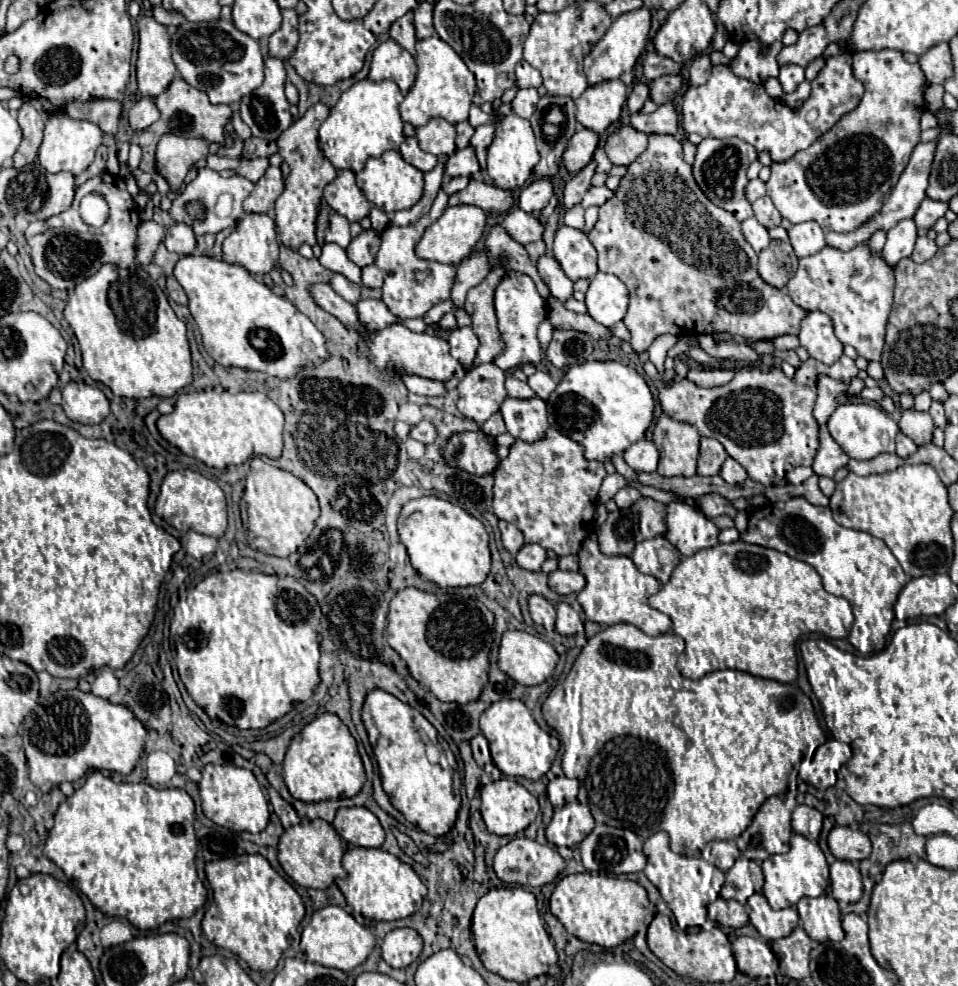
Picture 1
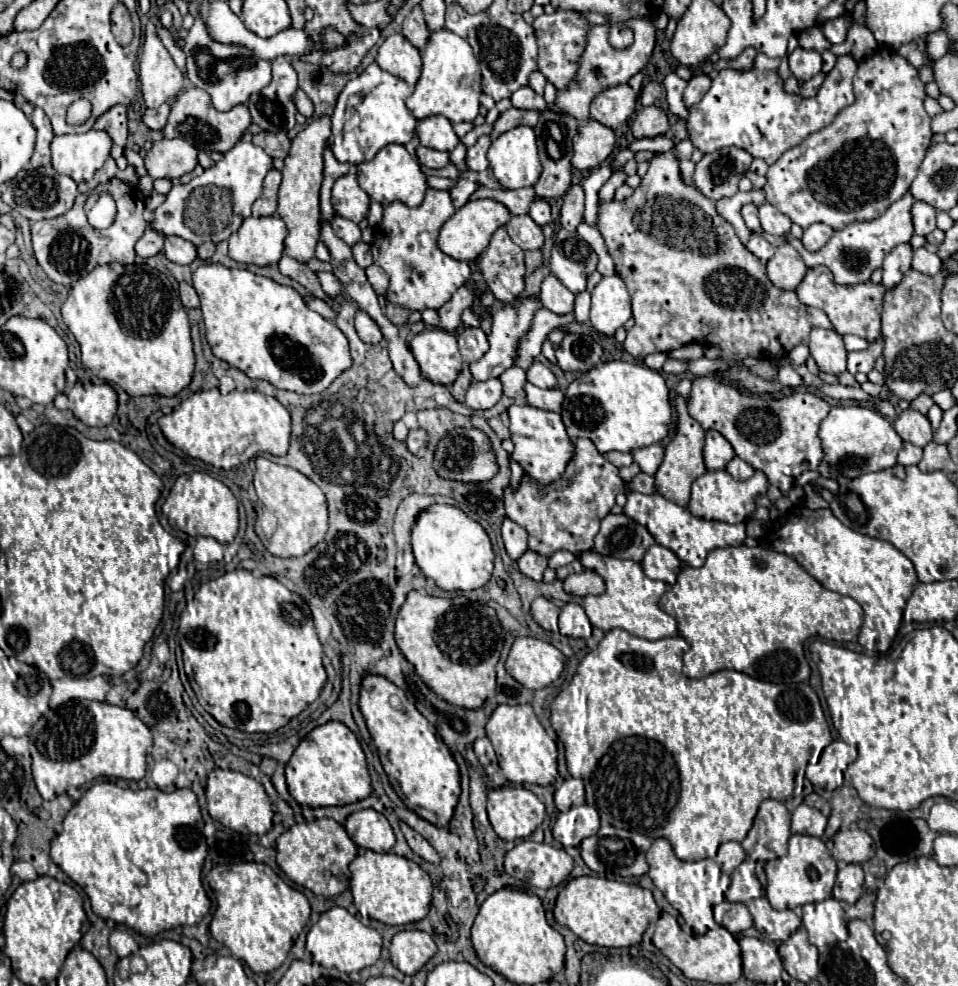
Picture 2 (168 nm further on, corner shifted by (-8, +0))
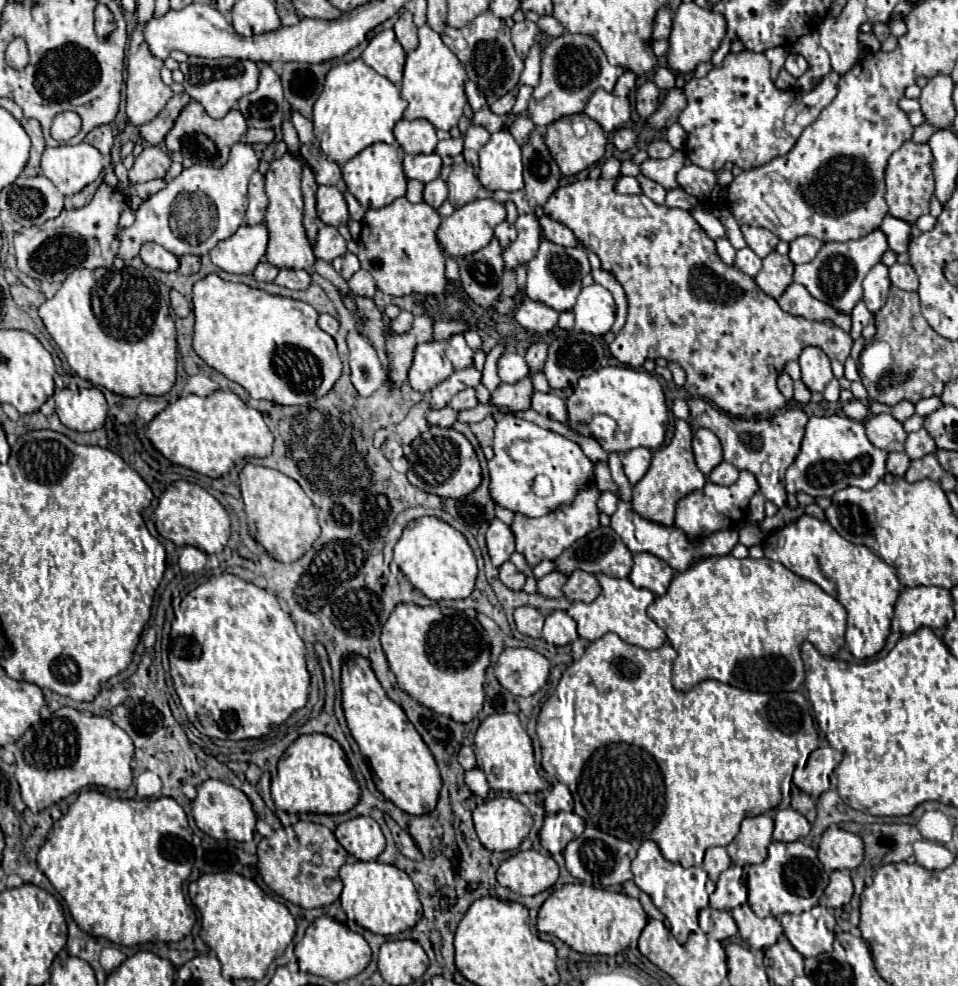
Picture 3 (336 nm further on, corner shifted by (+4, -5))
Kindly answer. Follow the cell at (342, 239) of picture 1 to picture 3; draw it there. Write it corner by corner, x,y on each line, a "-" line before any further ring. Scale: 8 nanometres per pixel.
322,223
320,231
318,231
318,241
316,241
316,247
314,247
314,257
330,263
332,259
336,259
344,253
346,253
344,237
338,233
336,227

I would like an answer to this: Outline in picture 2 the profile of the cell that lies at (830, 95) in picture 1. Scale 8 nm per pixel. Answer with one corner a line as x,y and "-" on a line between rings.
758,52
750,70
724,68
712,78
710,90
690,108
690,118
686,122
690,140
702,154
736,146
748,150
752,158
774,164
782,152
798,146
806,136
828,126
842,108
854,102
852,78
858,62
850,56
840,56
836,60
836,66
826,74
824,84
814,98
784,92
778,66
780,58
768,58

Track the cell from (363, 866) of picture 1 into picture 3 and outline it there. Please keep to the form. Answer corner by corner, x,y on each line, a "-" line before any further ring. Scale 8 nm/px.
356,861
340,867
340,879
344,889
339,901
347,921
353,921
376,935
386,937
394,937
418,923
422,905
412,879
402,869
380,861

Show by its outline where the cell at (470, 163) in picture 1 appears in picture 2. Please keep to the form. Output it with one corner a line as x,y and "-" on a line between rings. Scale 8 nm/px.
480,136
478,142
472,148
468,148
466,164
468,164
470,170
476,170
478,172
478,170
486,170
490,166
490,162
486,158
486,152
490,148
490,142
492,142
490,136

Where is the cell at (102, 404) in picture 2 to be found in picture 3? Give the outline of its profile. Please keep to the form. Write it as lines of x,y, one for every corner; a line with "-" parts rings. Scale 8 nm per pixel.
71,377
66,389
58,389
54,393
56,413
60,421
74,431
94,431
104,427
104,419
108,413
105,396
94,386
79,384
81,378

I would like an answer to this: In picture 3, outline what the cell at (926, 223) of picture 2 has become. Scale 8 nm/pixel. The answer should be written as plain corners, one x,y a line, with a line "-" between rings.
886,215
880,229
884,231
884,235
888,235
888,245
894,253
904,253
908,249
910,243
910,233
912,233
912,225
908,221
902,221
898,217

